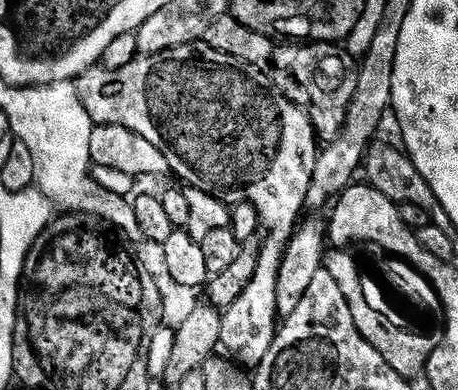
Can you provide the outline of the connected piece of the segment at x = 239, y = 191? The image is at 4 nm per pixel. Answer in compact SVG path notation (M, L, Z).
M191 44L159 54L139 56L132 60L132 64L124 64L124 68L115 70L106 70L99 64L85 70L77 78L76 85L78 96L95 124L123 126L136 132L136 136L144 136L148 144L164 152L170 174L182 181L179 183L200 188L200 192L208 192L227 204L247 202L256 208L264 234L266 230L266 242L264 238L258 251L256 270L240 300L221 311L219 340L221 349L237 365L257 368L264 356L268 356L268 348L272 348L276 321L280 316L276 304L276 280L280 276L286 245L299 221L298 213L304 210L314 161L320 153L320 142L314 133L314 126L300 107L281 96L275 97L273 93L265 94L249 76L245 69L231 64L212 48L204 44Z

